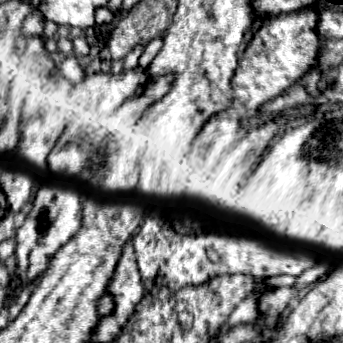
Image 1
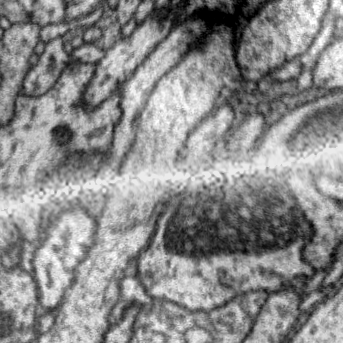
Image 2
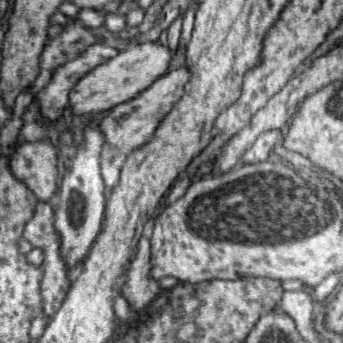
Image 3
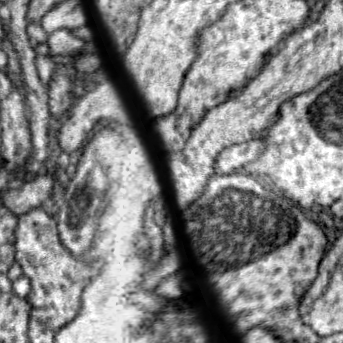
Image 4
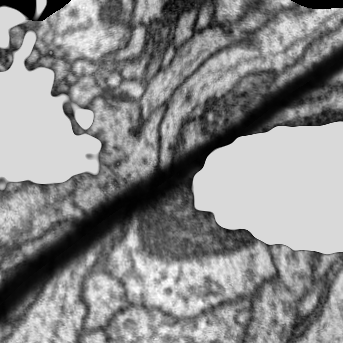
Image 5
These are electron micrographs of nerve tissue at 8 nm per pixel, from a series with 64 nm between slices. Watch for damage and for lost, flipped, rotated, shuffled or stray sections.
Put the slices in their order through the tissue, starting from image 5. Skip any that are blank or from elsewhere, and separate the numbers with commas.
5, 2, 1, 3, 4

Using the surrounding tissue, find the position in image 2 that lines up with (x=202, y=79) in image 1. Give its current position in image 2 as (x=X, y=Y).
(x=205, y=46)

